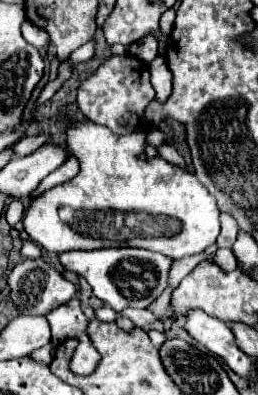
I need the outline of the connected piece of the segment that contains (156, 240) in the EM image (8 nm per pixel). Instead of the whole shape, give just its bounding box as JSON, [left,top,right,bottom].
[23,121,219,259]

